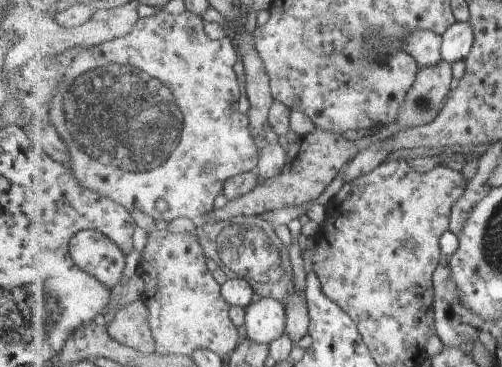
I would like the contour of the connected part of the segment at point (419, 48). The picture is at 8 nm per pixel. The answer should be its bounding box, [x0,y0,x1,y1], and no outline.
[398,31,443,68]

